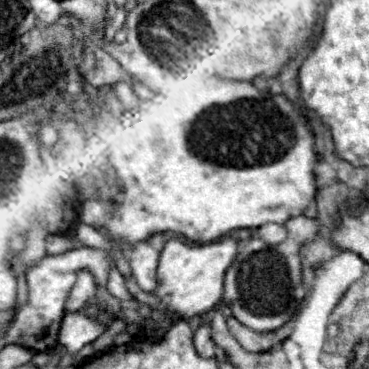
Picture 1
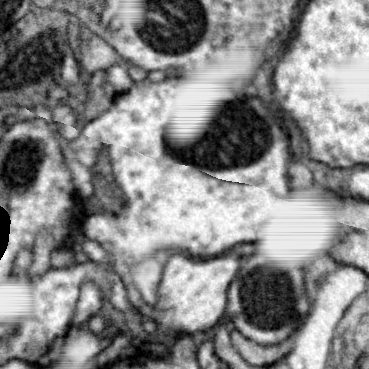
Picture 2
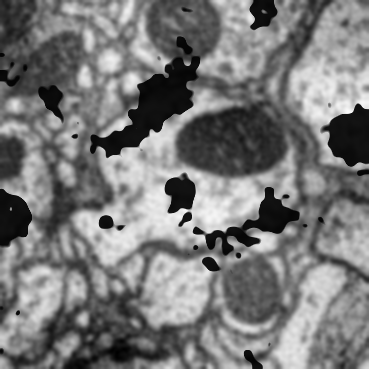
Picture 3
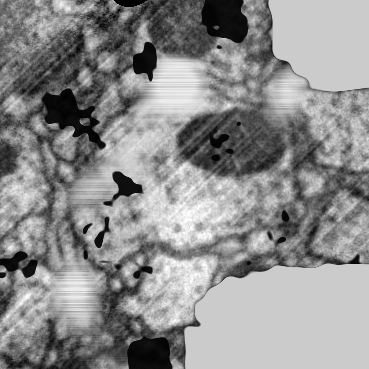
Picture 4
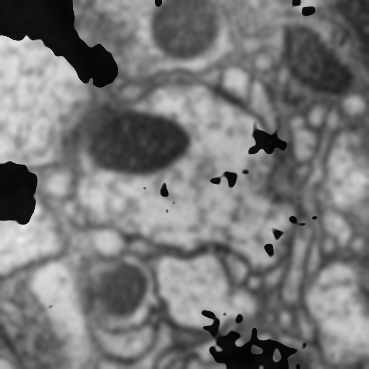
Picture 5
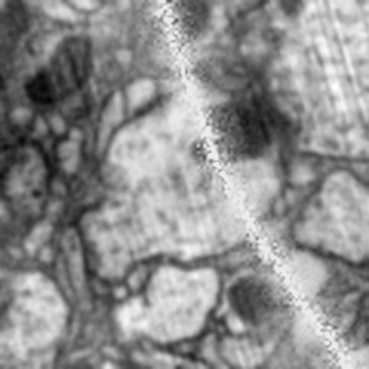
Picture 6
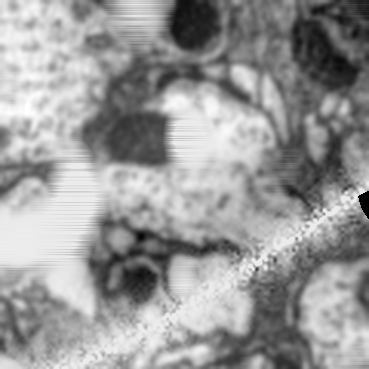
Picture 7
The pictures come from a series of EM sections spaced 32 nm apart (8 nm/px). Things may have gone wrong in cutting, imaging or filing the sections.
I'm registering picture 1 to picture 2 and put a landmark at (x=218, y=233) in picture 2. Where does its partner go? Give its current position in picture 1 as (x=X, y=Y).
(x=214, y=219)

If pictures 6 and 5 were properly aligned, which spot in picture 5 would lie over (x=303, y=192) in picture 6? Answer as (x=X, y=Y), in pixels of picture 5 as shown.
(x=58, y=203)

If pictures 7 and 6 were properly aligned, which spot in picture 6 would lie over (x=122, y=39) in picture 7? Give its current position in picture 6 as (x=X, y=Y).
(x=249, y=32)

